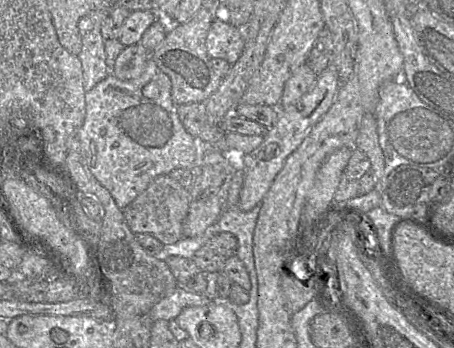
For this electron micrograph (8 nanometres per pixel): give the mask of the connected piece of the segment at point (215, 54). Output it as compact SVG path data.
M225 16L212 22L206 37L206 50L210 58L222 58L233 65L244 49L244 39L239 28L230 24Z

